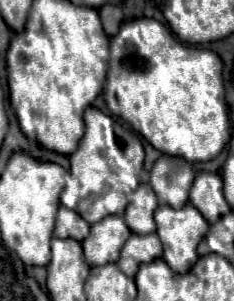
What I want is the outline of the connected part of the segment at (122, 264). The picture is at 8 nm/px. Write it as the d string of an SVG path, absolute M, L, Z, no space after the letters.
M131 234L117 265L124 274L134 277L141 262L151 262L155 258L161 258L161 240L157 240L157 234Z

